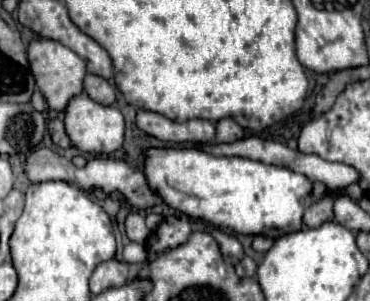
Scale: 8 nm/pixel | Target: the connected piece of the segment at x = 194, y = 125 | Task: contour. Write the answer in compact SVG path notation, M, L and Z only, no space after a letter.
M137 111L137 127L165 143L211 143L215 139L215 125L205 119L191 119L177 123L153 111Z

